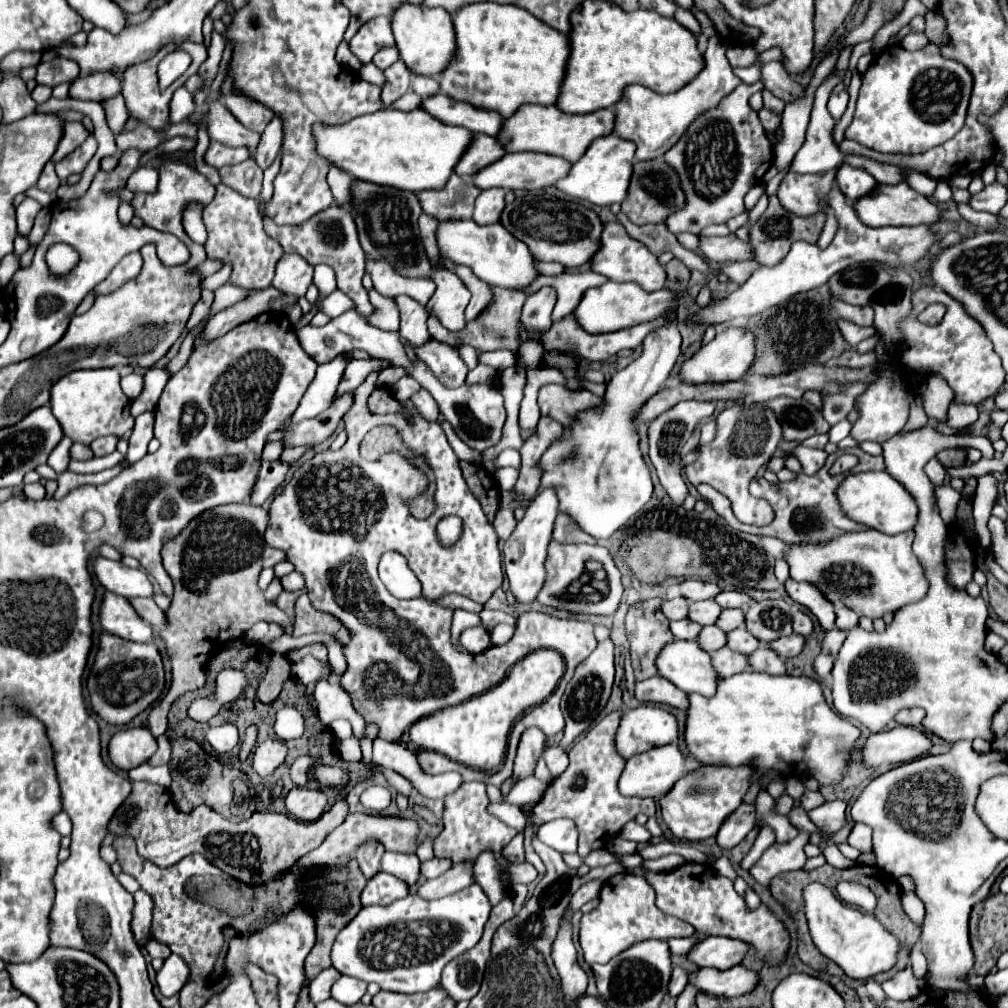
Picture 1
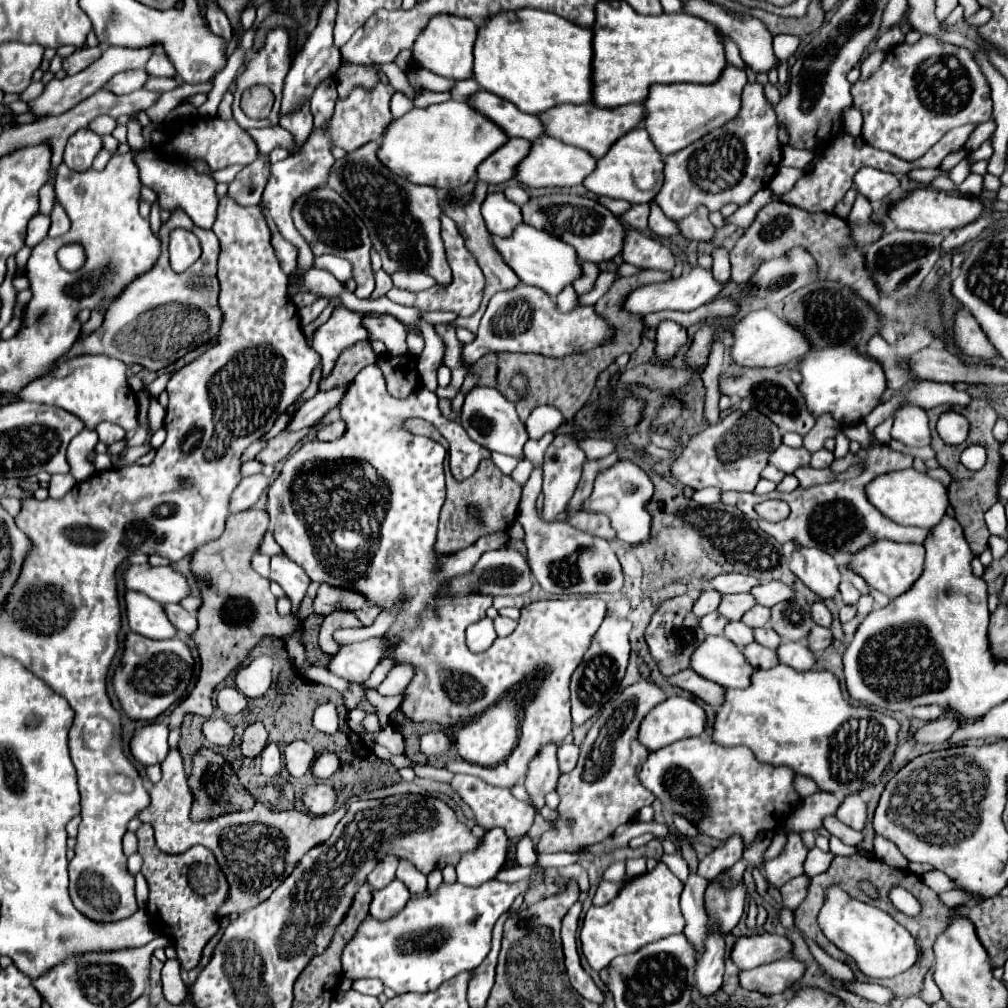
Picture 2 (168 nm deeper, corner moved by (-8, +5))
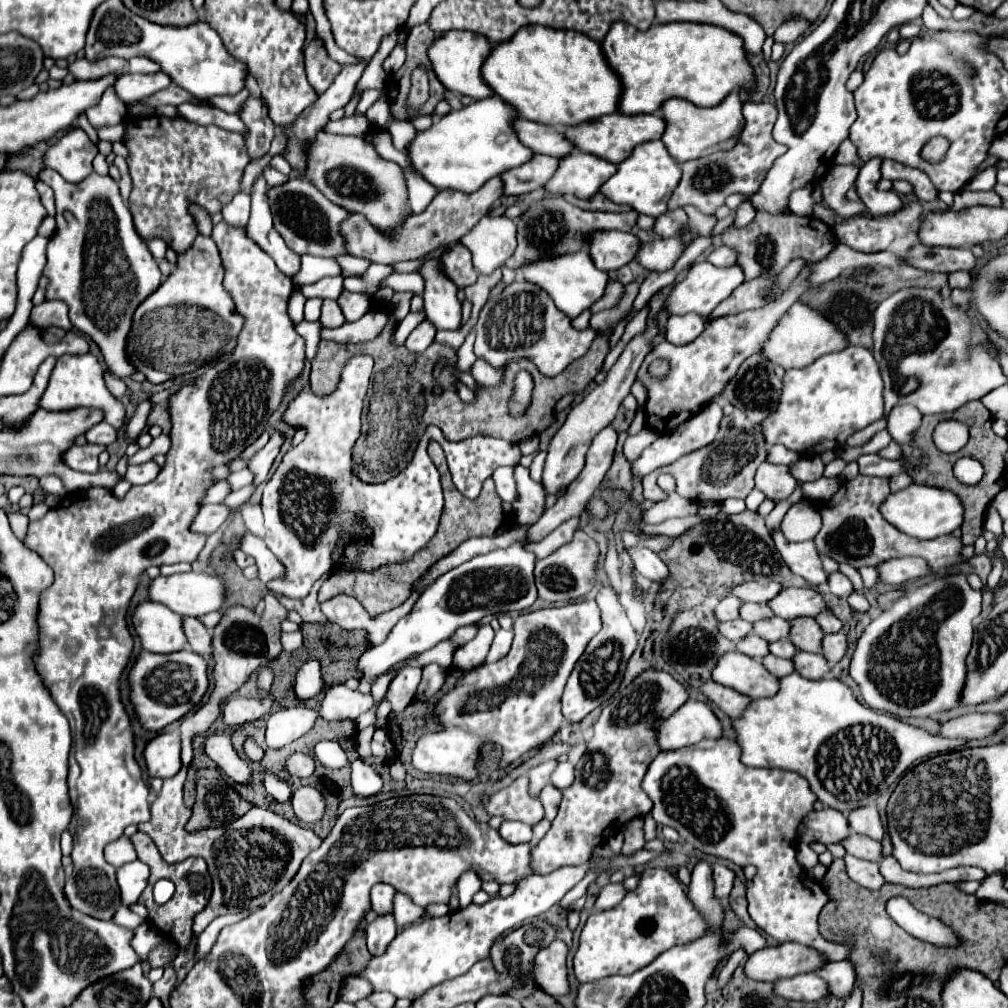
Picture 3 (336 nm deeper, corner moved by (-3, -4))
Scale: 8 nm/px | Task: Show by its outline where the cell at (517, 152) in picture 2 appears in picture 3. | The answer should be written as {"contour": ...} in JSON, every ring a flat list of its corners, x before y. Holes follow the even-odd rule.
{"contour":[[535,154,533,160,529,160,527,164,515,170,507,170,505,174,501,174,505,184,505,194,527,194,537,188,543,188,559,168,559,162,561,160,555,156]]}

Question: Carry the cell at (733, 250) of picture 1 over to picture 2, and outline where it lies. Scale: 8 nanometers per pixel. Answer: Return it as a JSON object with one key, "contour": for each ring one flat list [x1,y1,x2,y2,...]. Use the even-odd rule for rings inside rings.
{"contour":[[698,207,690,217,684,217,678,223,678,227,684,237,694,241,704,241,704,243,710,243,716,233,716,227,708,219,708,209,704,207]]}

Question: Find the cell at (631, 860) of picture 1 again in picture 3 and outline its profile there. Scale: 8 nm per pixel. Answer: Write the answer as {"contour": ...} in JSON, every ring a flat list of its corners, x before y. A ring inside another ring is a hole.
{"contour":[[554,759,540,764,529,771,529,793,532,796,538,797,544,786,550,783,550,776,557,764,558,762]]}

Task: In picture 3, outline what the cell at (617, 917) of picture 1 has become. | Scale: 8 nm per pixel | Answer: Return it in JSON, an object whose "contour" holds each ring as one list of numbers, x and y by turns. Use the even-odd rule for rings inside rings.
{"contour":[[645,868,639,874,639,884,635,890,627,892,625,898,611,910,605,912,593,912,581,932,581,944,573,958,575,966,575,978,583,982,593,982,599,978,607,978,613,974,633,974,635,970,641,970,647,966,647,962,653,962,663,950,669,950,675,944,687,944,691,940,697,940,705,934,705,922,691,904,691,900,685,894,683,884,675,874,671,874,665,868]]}

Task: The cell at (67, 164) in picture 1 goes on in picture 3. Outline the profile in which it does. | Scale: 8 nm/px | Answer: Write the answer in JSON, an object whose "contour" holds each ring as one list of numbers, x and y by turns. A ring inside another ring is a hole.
{"contour":[[71,128,43,154,43,166,57,170,69,182,79,182,93,172,91,162,97,152,81,128]]}

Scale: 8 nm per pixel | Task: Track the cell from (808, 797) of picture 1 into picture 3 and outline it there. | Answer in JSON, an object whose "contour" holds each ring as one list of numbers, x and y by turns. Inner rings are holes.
{"contour":[[825,808,821,812,811,812,799,826,801,842,821,842,821,844,841,844,843,838,851,834,847,816,839,810]]}

